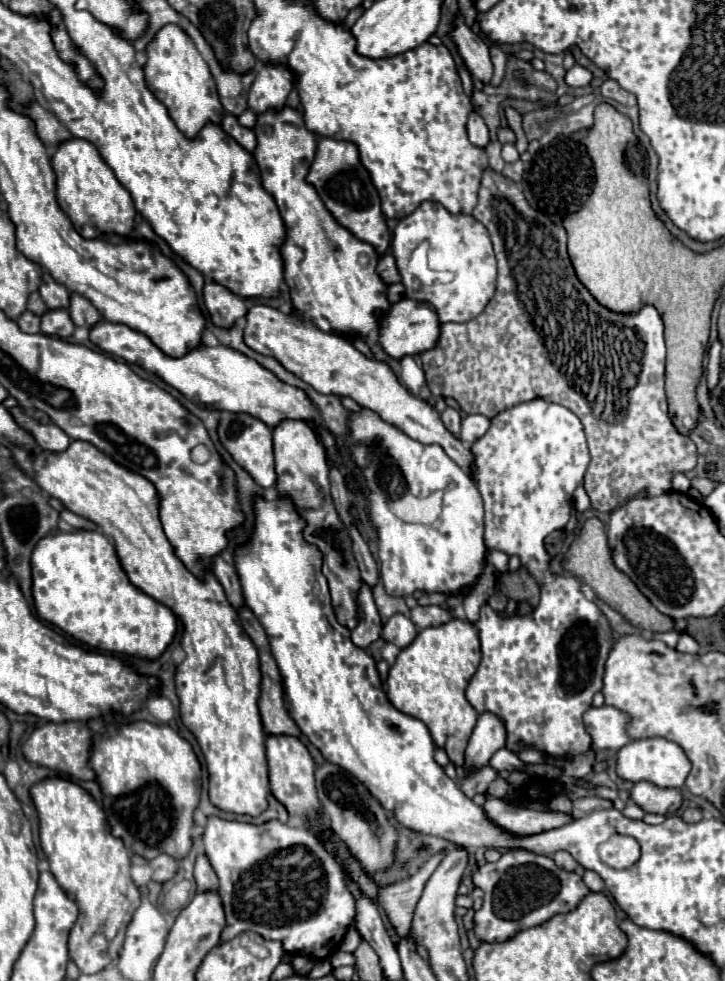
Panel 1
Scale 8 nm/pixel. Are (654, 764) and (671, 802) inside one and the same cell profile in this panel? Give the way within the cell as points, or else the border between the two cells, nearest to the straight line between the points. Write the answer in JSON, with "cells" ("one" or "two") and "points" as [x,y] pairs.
{"cells":"two","points":[[634,783],[646,781],[652,782],[652,784],[656,784],[656,786],[678,789]]}

